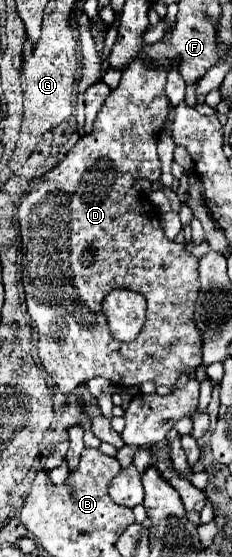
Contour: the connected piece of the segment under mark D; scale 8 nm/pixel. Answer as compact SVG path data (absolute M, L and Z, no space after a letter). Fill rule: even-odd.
M134 59L134 63L124 69L120 85L106 97L106 103L94 121L94 129L80 137L52 171L36 179L18 207L18 215L22 215L22 283L26 311L30 311L34 327L38 327L38 331L34 331L36 357L62 393L74 391L74 387L92 377L104 377L114 385L120 383L124 387L142 385L146 381L174 387L182 373L190 373L202 363L202 345L192 319L194 299L198 297L198 259L190 255L184 245L176 245L164 235L156 209L150 203L144 203L142 193L132 189L134 181L160 179L156 141L168 115L164 85L166 71L156 71L156 67L142 63L142 59ZM148 133L158 135L154 139L148 137ZM114 287L142 293L148 305L142 333L138 333L132 343L116 341L110 335L106 315L102 313L102 301ZM170 343L174 343L174 353L168 353Z

